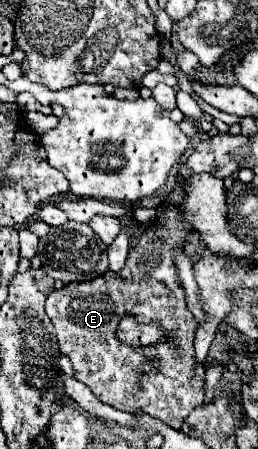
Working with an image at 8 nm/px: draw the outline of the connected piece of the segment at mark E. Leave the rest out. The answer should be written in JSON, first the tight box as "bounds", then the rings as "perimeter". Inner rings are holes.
{"bounds":[46,208,206,430],"perimeter":[[[158,208],[158,212],[158,224],[146,228],[138,246],[130,250],[120,274],[108,272],[92,282],[72,282],[50,292],[46,298],[46,314],[56,328],[60,352],[72,360],[78,382],[86,384],[104,404],[116,410],[146,410],[174,430],[180,430],[184,418],[204,404],[206,368],[194,356],[194,330],[198,322],[186,306],[186,294],[174,266],[176,246],[184,246],[184,238],[190,230],[184,222],[176,222],[168,210]],[[124,314],[134,314],[138,322],[160,320],[172,338],[148,348],[128,346],[120,342],[114,332]]]}

